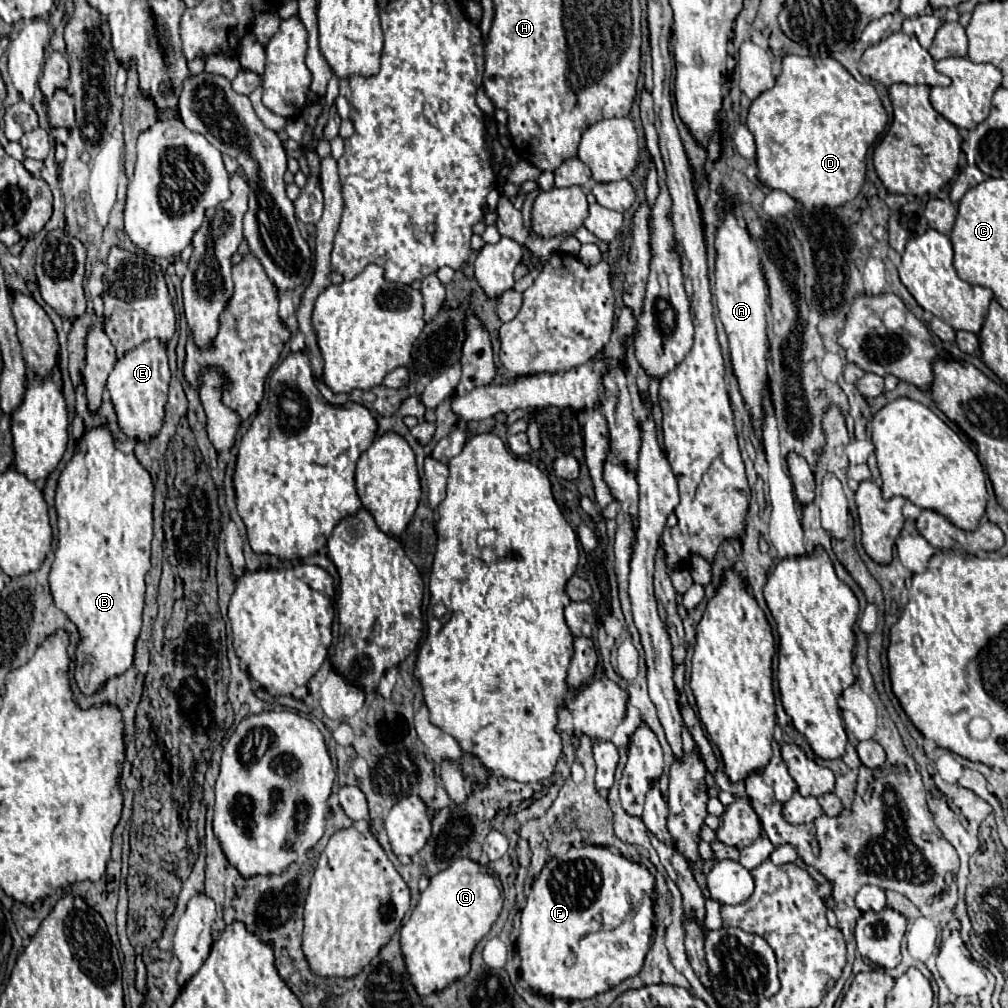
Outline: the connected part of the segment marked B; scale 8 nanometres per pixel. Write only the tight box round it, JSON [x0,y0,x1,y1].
[49,427,153,695]

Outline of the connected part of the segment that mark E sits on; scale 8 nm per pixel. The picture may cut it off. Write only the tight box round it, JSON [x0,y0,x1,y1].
[107,341,169,443]

